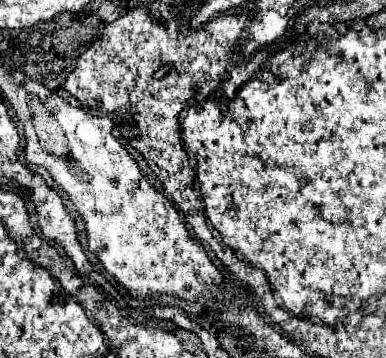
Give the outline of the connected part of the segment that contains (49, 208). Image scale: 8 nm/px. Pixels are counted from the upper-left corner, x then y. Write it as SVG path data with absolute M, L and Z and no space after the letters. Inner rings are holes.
M34 175L34 181L30 183L30 191L32 191L32 201L36 203L38 225L44 233L44 237L58 243L72 261L74 261L74 257L78 263L84 261L86 255L78 243L74 219L64 209L58 193L48 189L48 185L44 183L44 179L40 175Z

